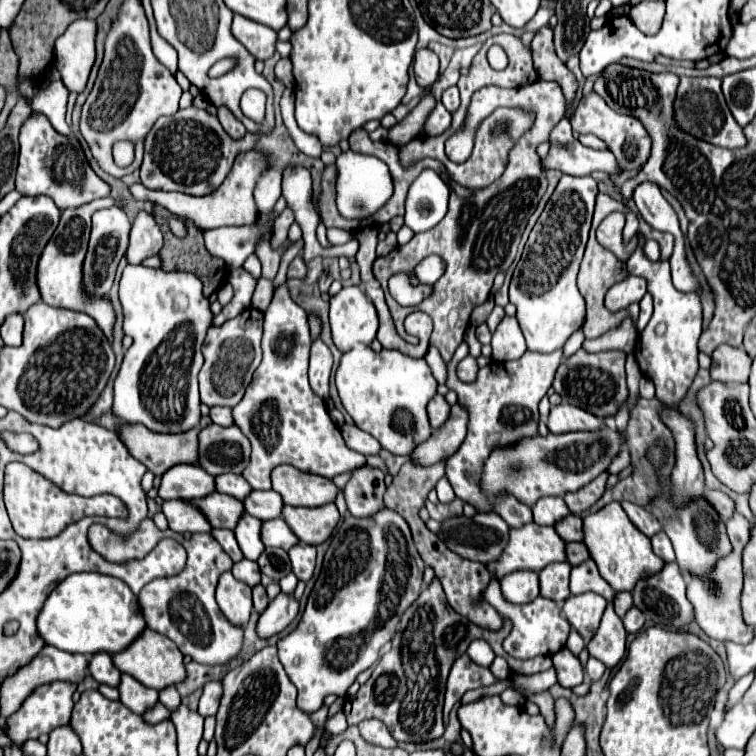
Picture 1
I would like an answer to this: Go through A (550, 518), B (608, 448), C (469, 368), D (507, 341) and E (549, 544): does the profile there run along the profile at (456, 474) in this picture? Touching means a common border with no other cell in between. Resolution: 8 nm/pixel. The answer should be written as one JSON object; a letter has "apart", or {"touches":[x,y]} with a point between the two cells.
{"A":{"touches":[532,512]},"B":{"touches":[503,491]},"C":{"touches":[457,374]},"D":{"touches":[508,360]},"E":{"touches":[521,525]}}

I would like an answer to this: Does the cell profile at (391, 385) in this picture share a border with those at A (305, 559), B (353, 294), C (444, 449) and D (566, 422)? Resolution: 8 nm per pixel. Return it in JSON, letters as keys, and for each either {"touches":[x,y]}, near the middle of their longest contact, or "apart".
{"A":"apart","B":{"touches":[356,345]},"C":{"touches":[421,442]},"D":"apart"}

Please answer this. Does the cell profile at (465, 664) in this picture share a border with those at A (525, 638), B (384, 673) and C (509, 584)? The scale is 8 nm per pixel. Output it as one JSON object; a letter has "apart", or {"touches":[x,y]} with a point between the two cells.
{"A":"apart","B":{"touches":[443,700]},"C":"apart"}

